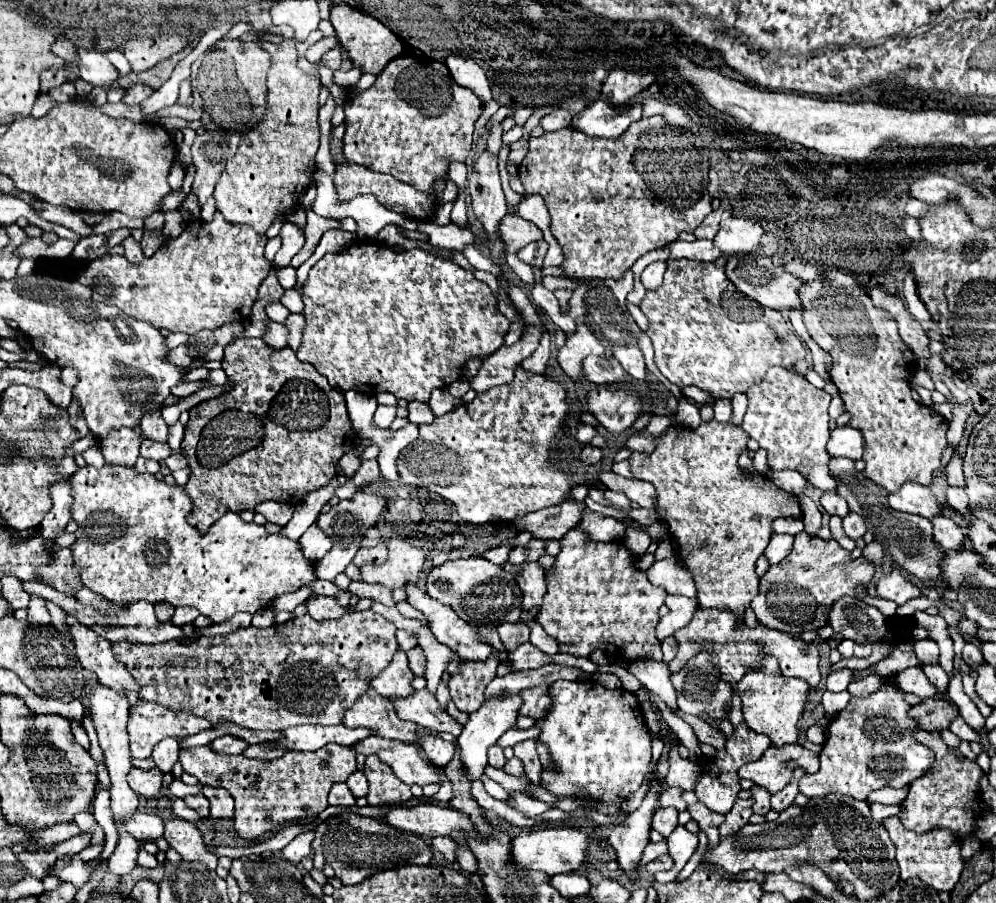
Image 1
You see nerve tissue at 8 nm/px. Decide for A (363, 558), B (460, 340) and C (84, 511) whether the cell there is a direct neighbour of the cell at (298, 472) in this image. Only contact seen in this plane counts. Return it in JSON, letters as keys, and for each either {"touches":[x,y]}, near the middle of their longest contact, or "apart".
{"A":"apart","B":{"touches":[318,372]},"C":{"touches":[191,512]}}

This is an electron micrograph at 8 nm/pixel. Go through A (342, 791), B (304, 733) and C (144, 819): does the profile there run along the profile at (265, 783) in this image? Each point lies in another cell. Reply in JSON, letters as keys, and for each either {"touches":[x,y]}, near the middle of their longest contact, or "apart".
{"A":{"touches":[331,788]},"B":{"touches":[320,747]},"C":"apart"}

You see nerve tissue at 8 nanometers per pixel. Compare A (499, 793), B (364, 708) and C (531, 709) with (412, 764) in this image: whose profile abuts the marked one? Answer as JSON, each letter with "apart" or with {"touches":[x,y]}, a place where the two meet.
{"A":"apart","B":{"touches":[394,739]},"C":"apart"}

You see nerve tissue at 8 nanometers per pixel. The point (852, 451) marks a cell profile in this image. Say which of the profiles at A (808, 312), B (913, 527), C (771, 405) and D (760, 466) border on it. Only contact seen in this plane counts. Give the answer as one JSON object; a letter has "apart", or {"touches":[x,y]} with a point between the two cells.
{"A":{"touches":[862,436]},"B":{"touches":[842,456]},"C":{"touches":[827,441]},"D":"apart"}

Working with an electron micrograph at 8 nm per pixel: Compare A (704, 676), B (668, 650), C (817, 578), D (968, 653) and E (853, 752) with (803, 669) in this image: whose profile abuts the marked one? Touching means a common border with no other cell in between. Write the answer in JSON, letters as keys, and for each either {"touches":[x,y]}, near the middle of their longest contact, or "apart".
{"A":{"touches":[711,661]},"B":{"touches":[677,649]},"C":{"touches":[778,629]},"D":"apart","E":"apart"}

